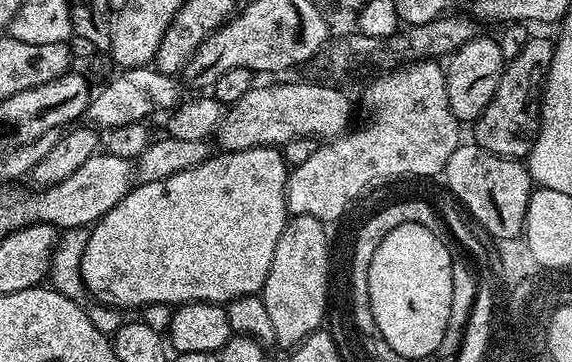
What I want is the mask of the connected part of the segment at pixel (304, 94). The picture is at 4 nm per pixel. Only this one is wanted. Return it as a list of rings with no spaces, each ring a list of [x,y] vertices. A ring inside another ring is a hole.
[[[277,83],[274,87],[255,85],[226,110],[215,132],[218,148],[226,152],[252,147],[276,147],[293,138],[328,141],[350,130],[353,103],[337,87],[325,83]]]

